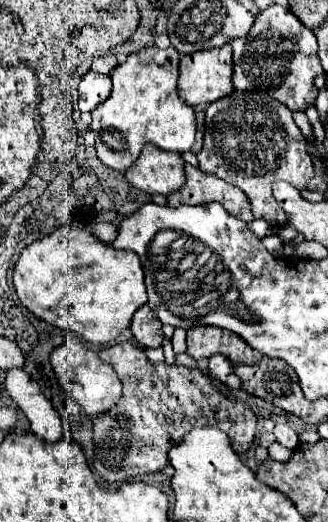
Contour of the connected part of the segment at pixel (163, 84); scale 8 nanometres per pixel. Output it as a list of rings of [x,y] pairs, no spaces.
[[[144,47],[138,53],[128,55],[128,59],[112,71],[112,93],[102,105],[98,105],[98,109],[92,111],[90,125],[98,135],[98,159],[106,167],[116,171],[130,169],[146,143],[154,143],[164,151],[190,151],[196,133],[196,117],[192,107],[178,97],[178,61],[180,53],[174,47]]]

